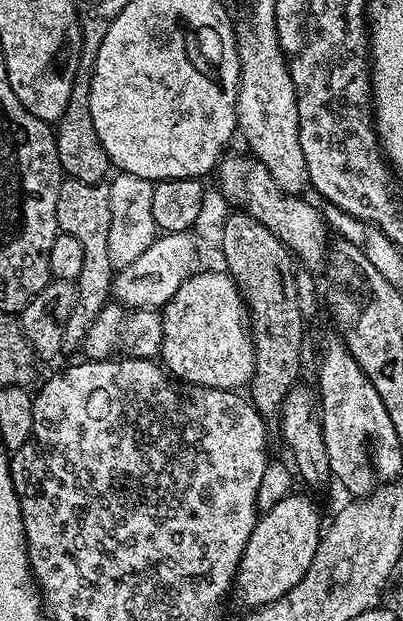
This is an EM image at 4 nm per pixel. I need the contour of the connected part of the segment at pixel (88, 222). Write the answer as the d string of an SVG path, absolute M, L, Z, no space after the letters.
M71 179L61 180L58 191L58 207L56 208L56 227L59 232L66 235L74 235L82 247L82 272L74 282L76 286L76 302L74 311L70 311L70 319L66 319L66 331L64 332L64 349L79 350L86 339L86 331L90 331L94 319L98 319L98 311L110 303L114 270L110 263L110 191L108 185L101 183L82 183Z

